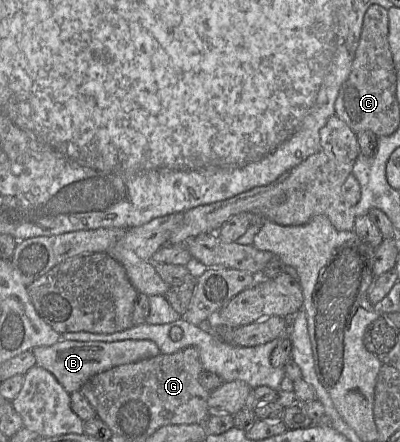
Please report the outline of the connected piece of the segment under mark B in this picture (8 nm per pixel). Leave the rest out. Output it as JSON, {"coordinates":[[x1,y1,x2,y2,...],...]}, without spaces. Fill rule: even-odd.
{"coordinates":[[147,339,115,342,60,340,51,346,41,346,31,351,35,356,36,365,52,373,69,394,80,391,81,387,96,374,161,354,157,344]]}

